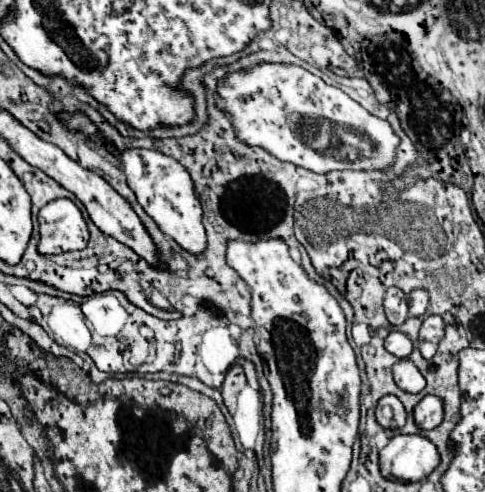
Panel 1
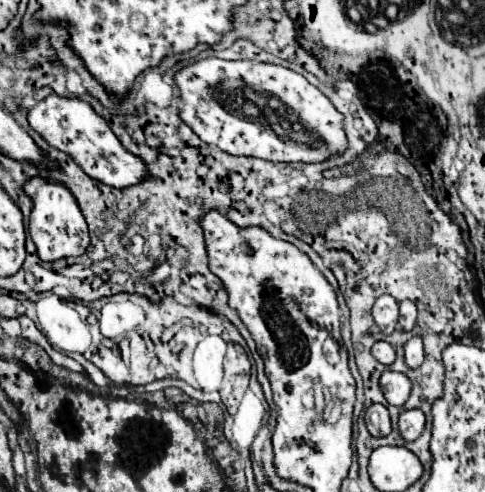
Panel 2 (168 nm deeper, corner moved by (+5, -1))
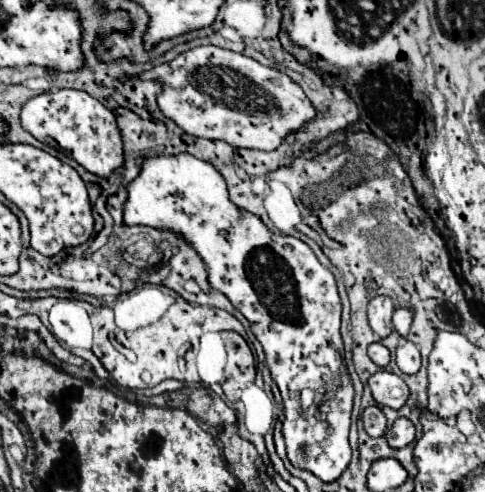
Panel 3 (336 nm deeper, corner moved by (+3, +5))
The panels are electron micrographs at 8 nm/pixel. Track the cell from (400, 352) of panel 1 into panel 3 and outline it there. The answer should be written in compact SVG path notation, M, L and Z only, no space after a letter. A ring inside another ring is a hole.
M372 343L368 347L368 357L378 365L378 367L386 367L390 363L390 351L382 345L382 343Z

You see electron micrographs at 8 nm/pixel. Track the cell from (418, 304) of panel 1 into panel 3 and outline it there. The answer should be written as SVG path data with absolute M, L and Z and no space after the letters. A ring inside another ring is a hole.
M396 309L394 317L392 317L392 327L398 335L406 337L410 331L410 323L412 323L412 313L408 309Z

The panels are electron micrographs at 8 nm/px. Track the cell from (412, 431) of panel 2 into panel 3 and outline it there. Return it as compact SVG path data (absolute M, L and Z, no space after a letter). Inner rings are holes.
M400 417L396 419L396 423L392 425L390 429L390 435L388 435L388 445L392 449L400 449L400 447L406 447L414 441L416 437L416 431L414 431L414 425L406 419L406 417Z

